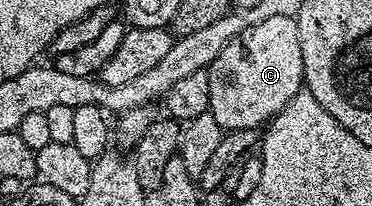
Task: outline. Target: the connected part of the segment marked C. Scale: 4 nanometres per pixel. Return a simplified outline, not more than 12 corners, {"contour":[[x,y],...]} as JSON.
{"contour":[[294,16],[249,25],[207,69],[225,130],[304,87]]}

